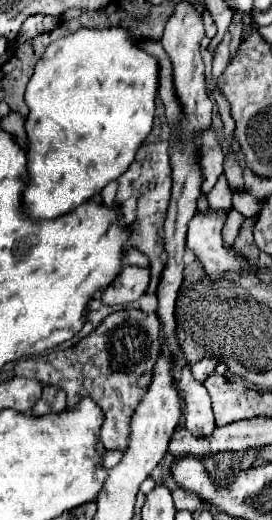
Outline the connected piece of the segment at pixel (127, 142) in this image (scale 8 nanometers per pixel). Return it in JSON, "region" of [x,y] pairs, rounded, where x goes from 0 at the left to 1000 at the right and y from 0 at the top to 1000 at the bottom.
{"region":[[[430,50],[290,54],[188,81],[136,119],[92,177],[92,196],[107,204],[92,238],[107,265],[99,323],[114,342],[85,373],[99,415],[136,423],[232,415],[371,369],[408,346],[430,346],[555,254],[577,188],[570,173],[585,173],[585,119],[533,96],[511,96],[511,81],[467,73],[467,58],[438,58]]]}

